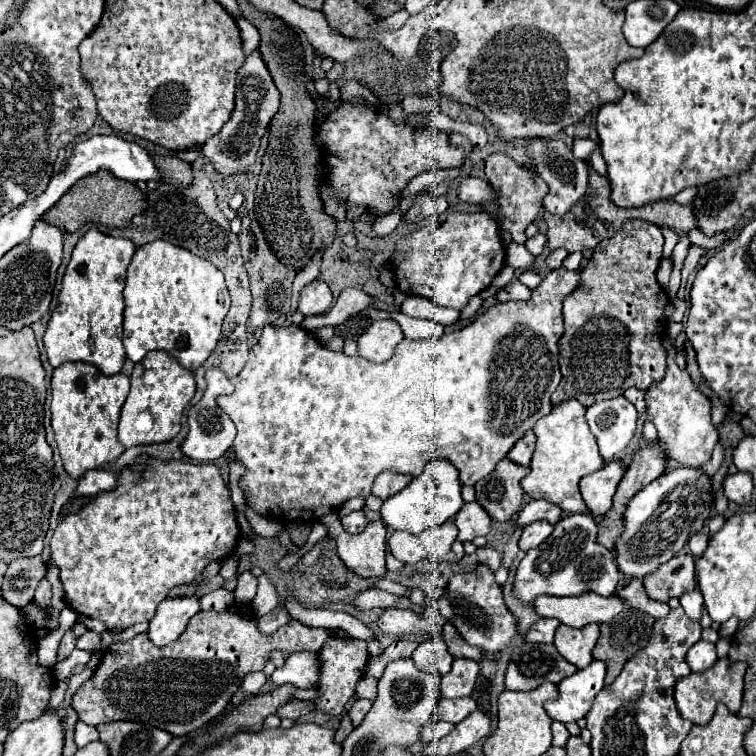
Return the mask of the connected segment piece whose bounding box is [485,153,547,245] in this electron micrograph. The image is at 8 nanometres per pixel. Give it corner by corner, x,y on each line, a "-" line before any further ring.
495,153
495,155
489,155
485,159
485,175
487,175
487,181
499,191
501,217
505,219
503,227
513,235
515,243
525,245
525,241
527,241
525,227
535,221
535,217
541,209
543,195
547,193
547,183
543,183
543,179
539,179
539,175
535,175
535,171
517,165
505,153

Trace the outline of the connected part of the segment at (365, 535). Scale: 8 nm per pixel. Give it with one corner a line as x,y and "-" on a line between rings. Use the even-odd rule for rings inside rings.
331,513
321,519
329,535
337,541
339,557
343,563
361,577
381,577
385,575
385,547
387,529
381,521
367,523
359,535
349,535
339,527
339,515

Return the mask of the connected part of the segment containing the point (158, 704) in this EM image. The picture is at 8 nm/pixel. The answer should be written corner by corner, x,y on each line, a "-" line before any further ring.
247,609
199,611
187,625
187,631
171,645
155,647
147,633
109,645
93,677
77,689
73,709
79,721
87,725
137,721
181,737
215,719
229,705
243,677
265,667
269,651
281,649
285,657
299,651
317,653
327,639
327,629
313,629
297,621
289,621
273,635
263,635
257,629
257,617

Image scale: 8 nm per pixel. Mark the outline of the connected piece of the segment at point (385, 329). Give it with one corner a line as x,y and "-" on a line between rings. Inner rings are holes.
379,319
371,323
371,327
357,339
357,353
363,355
363,359
373,363
387,361
395,345
403,339
403,331
397,321
385,321

